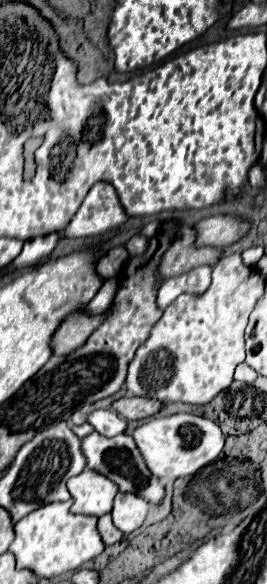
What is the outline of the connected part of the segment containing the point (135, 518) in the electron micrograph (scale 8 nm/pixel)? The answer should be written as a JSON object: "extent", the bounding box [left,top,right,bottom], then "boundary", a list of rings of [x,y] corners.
{"extent":[112,492,150,534],"boundary":[[[118,492],[114,498],[112,522],[122,534],[130,534],[144,524],[148,508],[150,508],[150,504],[144,498],[136,496],[136,494]]]}

